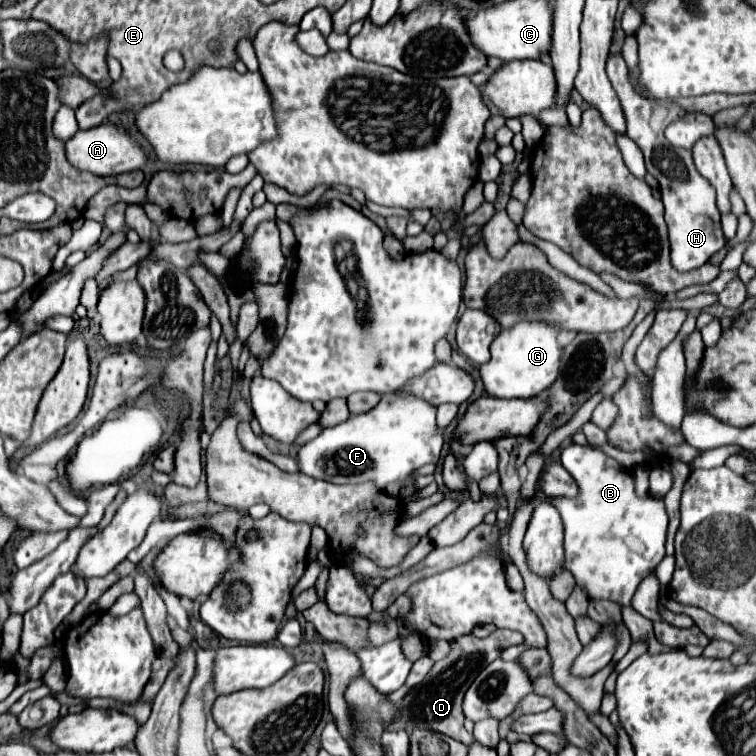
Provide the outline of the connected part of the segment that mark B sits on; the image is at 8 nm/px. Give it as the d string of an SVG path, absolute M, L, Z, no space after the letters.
M570 445L562 449L562 465L578 485L576 497L552 499L564 521L564 569L568 569L576 585L586 593L602 593L602 599L632 601L640 581L656 569L664 557L664 541L668 529L668 515L664 501L652 497L638 497L634 491L634 477L630 469L622 467L616 459L592 445Z

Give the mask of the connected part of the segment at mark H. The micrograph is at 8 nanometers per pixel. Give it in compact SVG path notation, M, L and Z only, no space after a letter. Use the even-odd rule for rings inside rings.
M612 55L606 63L606 71L610 77L610 83L620 99L620 105L624 109L624 119L628 123L628 137L638 143L638 147L644 153L646 169L650 175L658 179L662 203L666 207L666 225L670 235L670 257L678 271L692 271L702 267L716 251L720 251L726 245L726 237L720 227L720 213L716 207L716 193L704 177L700 177L698 169L694 167L692 153L688 149L678 149L670 145L664 137L664 129L686 111L672 103L672 101L652 101L646 97L640 97L630 79L628 79L628 67L622 59L622 55Z

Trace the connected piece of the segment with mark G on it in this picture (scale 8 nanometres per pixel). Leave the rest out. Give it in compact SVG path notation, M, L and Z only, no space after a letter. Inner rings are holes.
M520 321L512 329L504 329L490 345L492 359L480 367L484 389L500 399L530 399L546 391L560 371L560 345L556 341L560 329L542 321Z

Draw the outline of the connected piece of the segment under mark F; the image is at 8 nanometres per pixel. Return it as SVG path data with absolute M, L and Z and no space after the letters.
M382 395L382 401L368 413L354 415L340 425L324 429L316 439L300 447L298 469L304 475L330 483L372 481L380 489L388 483L402 483L404 473L426 463L436 463L442 449L442 429L436 427L436 407L416 397Z

